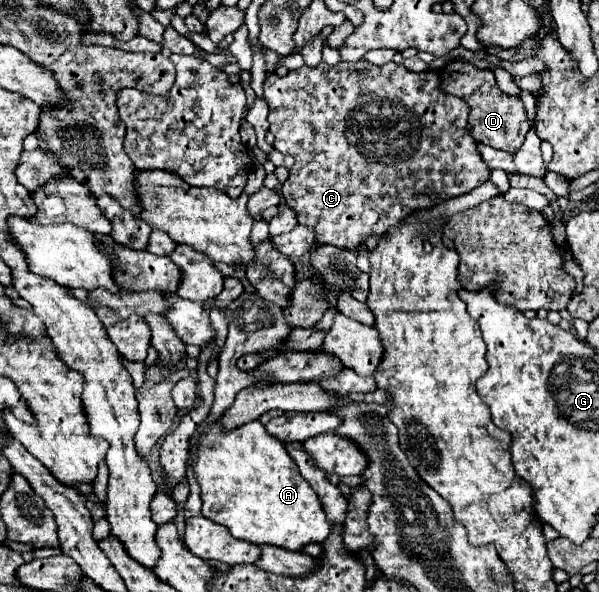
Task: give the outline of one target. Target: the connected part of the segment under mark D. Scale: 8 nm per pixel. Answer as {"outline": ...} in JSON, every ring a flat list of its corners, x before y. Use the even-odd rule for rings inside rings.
{"outline":[[460,62,460,68,464,68,464,72,460,72,460,76,456,80,456,86,466,90,466,92,460,92,460,98,470,108,470,114,468,114,470,134,476,140,480,140,480,142,484,142,492,148,506,150,506,152,518,152,520,146,524,144,524,136,530,128,530,122,526,118,526,112,524,112,524,106,522,106,520,98,500,92,498,86,496,86,496,78,490,76,492,74,490,70,480,70,480,68,476,68,472,64,466,64,466,62],[460,78,464,78,464,80,460,80],[490,84,494,84,492,92,490,92]]}

